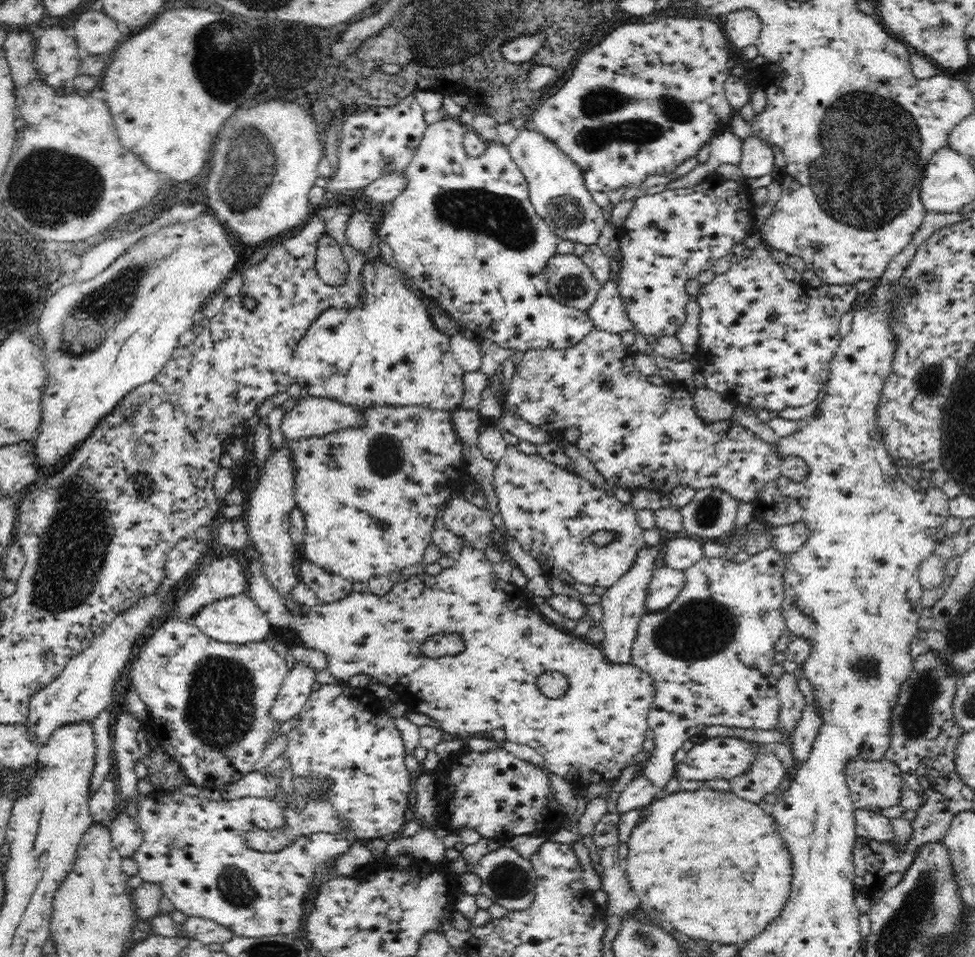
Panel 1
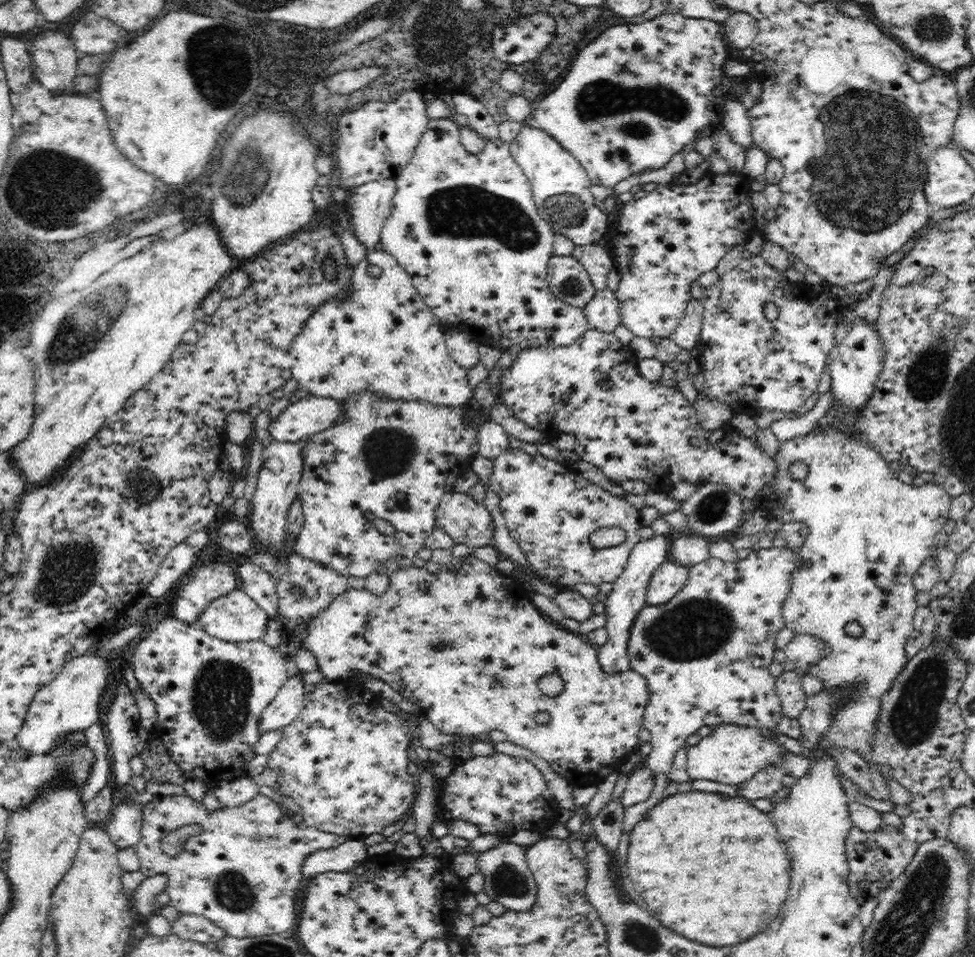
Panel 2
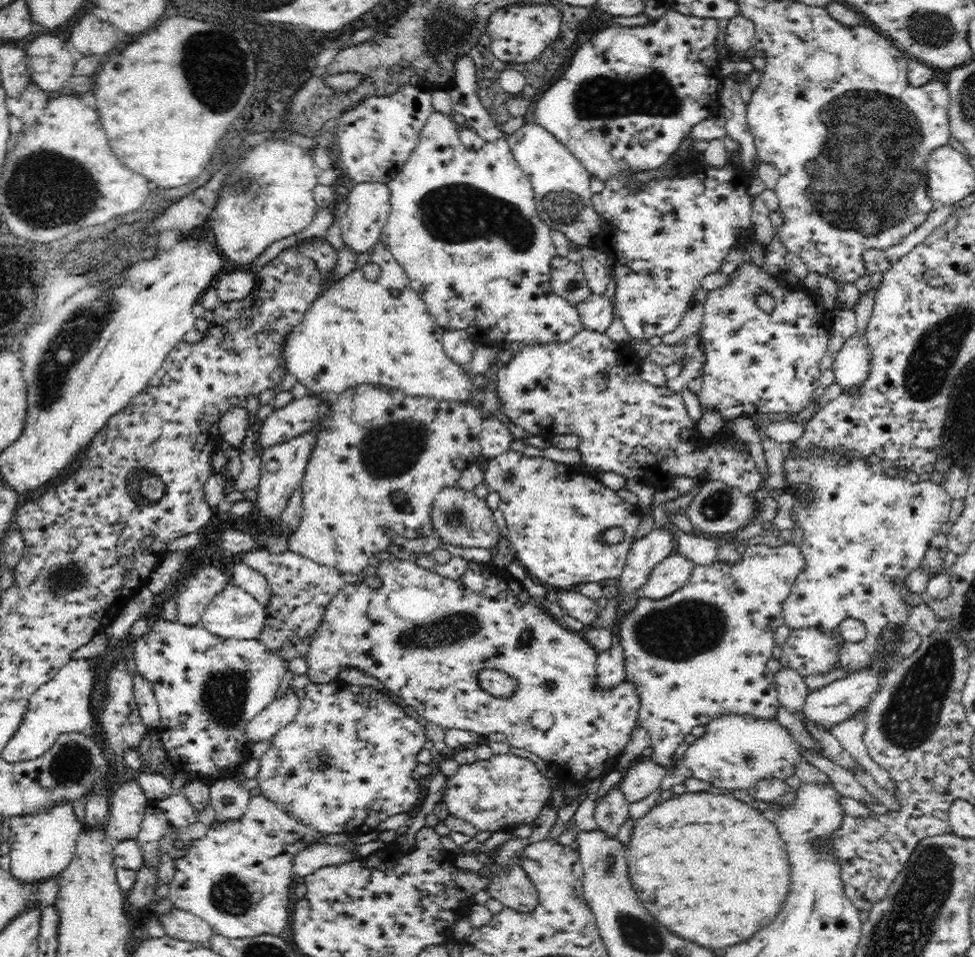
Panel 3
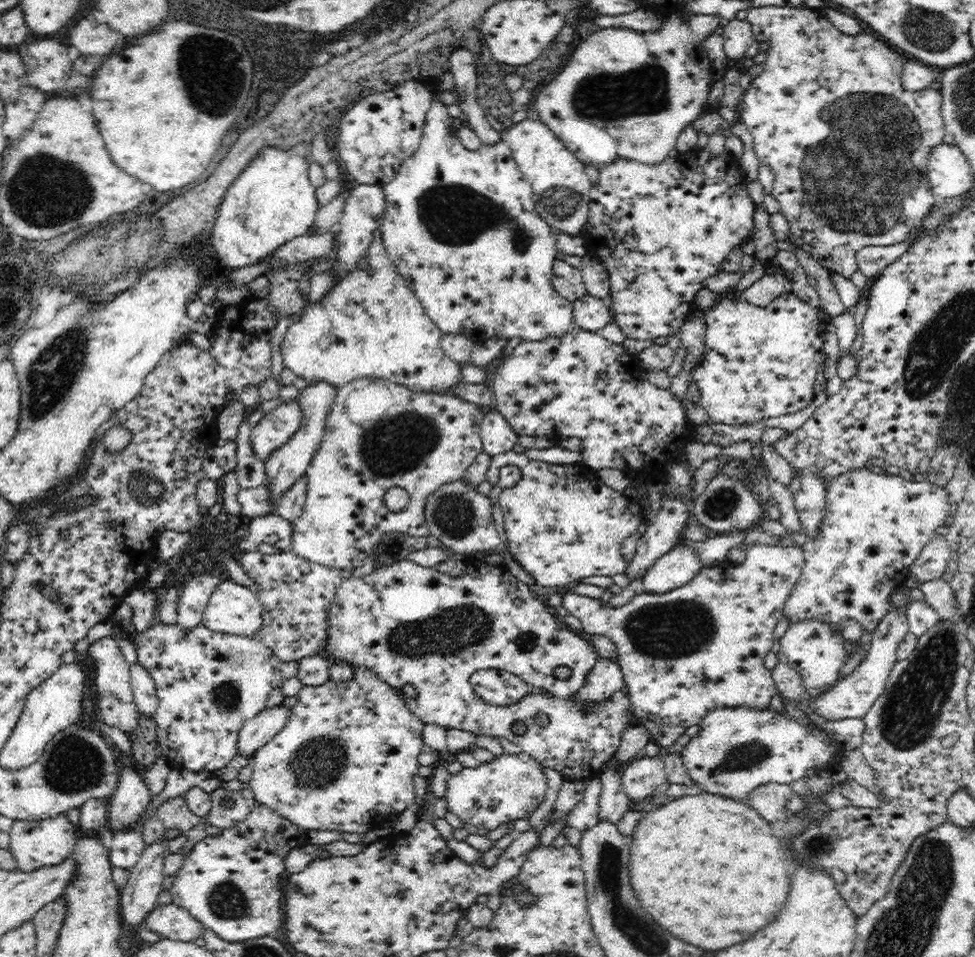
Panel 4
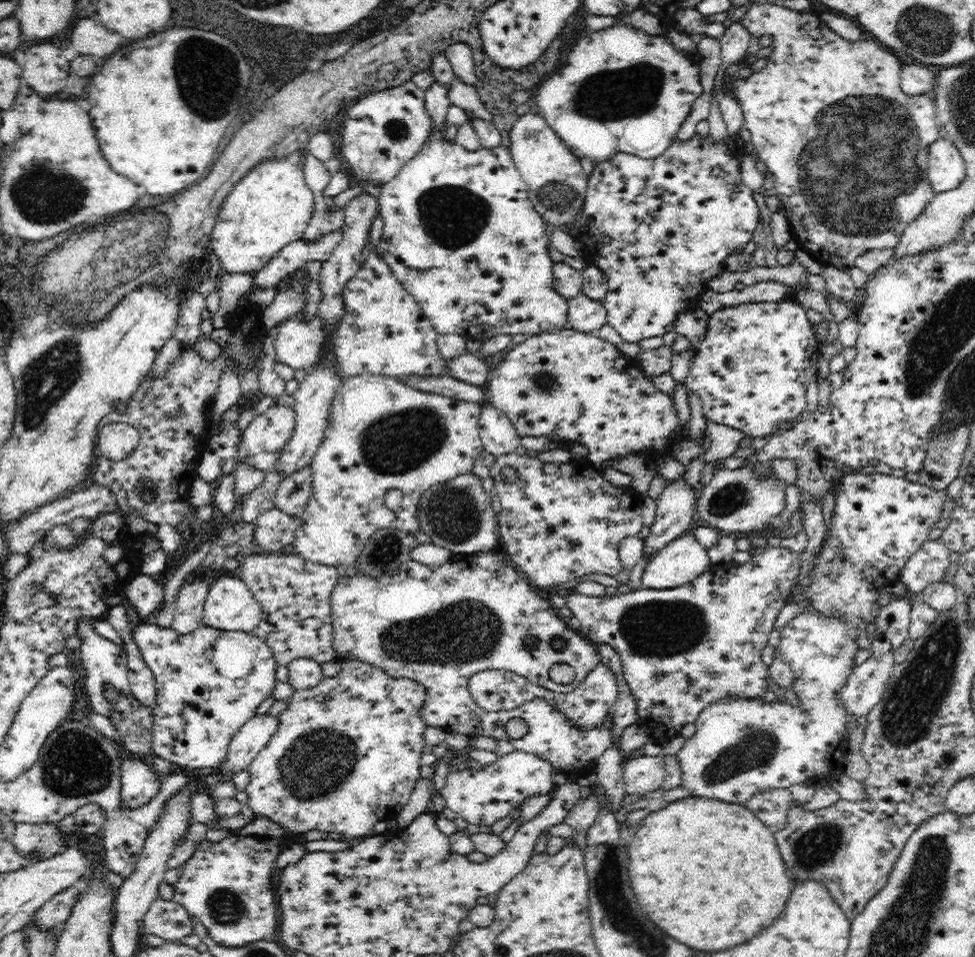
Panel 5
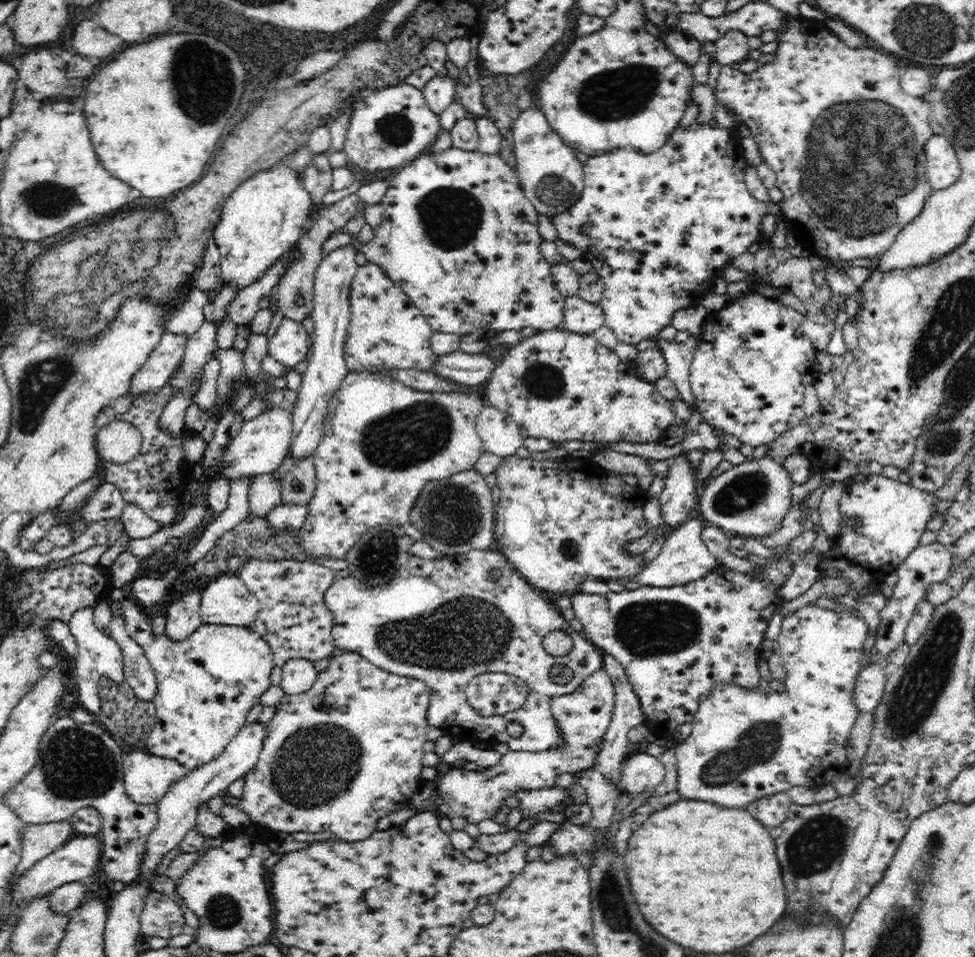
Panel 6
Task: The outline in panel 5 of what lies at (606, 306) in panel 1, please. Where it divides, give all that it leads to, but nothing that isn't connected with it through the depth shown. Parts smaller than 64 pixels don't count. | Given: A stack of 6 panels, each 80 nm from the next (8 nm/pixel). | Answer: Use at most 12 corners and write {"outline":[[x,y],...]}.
{"outline":[[580,293],[568,301],[567,328],[597,333],[607,325],[603,301]]}

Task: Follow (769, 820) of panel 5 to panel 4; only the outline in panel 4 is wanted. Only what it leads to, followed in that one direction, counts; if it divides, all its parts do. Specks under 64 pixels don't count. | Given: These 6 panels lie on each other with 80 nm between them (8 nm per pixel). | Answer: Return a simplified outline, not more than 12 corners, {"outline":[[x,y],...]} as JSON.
{"outline":[[766,782],[745,801],[768,822],[784,820],[790,786]]}

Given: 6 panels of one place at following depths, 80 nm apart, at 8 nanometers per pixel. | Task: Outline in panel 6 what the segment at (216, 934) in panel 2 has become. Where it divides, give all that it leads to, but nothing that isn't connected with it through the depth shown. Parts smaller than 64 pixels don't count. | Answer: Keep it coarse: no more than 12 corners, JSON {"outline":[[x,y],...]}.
{"outline":[[152,891],[140,915],[143,935],[190,931],[174,896]]}

